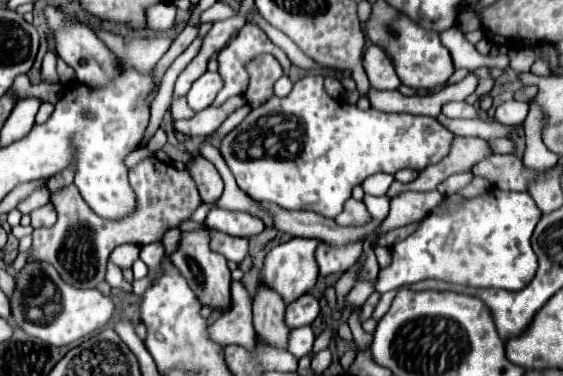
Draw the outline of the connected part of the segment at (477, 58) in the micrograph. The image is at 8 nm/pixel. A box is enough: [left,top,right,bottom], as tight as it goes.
[439,27,505,69]

